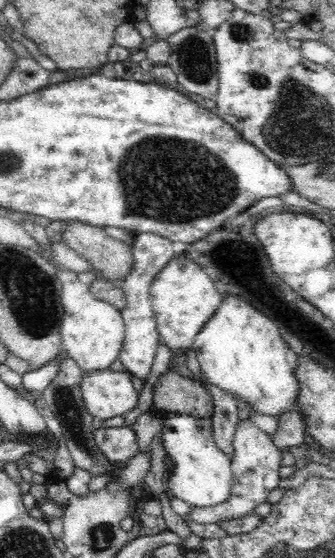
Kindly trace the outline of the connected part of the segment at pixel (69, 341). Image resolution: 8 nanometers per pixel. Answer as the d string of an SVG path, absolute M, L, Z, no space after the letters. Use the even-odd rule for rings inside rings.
M56 269L56 276L62 283L62 304L64 305L61 322L62 349L72 357L83 371L103 371L107 369L121 351L126 325L122 313L110 303L92 295L90 287L82 284L77 274L71 270Z

